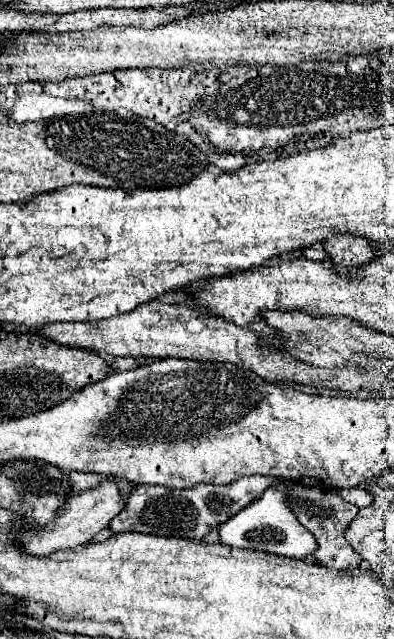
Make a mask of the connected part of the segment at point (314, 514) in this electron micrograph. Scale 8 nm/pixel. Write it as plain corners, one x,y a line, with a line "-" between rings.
285,482
287,484
287,504
289,508
295,512
297,520
315,536
319,548
313,554
313,558
327,568
335,568
335,570
355,570
359,568
362,562
361,556
347,544
345,540
345,530
349,528
351,520
357,516
359,508
345,502
337,490
321,490
321,488
307,488
303,484
295,484
295,482

